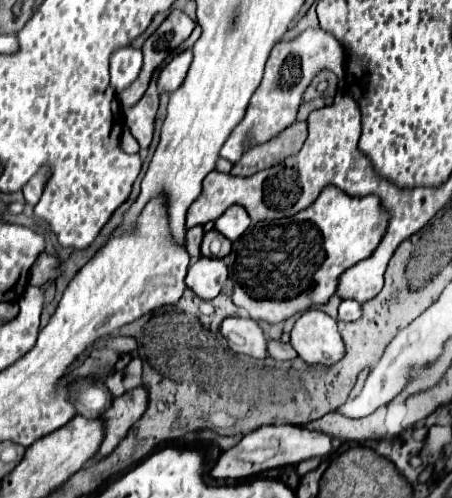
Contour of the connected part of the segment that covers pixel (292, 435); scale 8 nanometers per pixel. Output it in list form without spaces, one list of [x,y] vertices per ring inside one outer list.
[[[265,425],[247,433],[233,449],[225,451],[211,469],[211,475],[215,479],[245,479],[265,469],[273,469],[281,465],[297,465],[303,459],[329,455],[331,451],[333,451],[333,439],[325,433],[309,431],[305,427],[295,427],[295,425]]]

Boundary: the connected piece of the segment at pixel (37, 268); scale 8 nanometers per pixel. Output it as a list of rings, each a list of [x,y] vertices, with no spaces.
[[[39,255],[37,261],[33,263],[31,267],[31,273],[29,273],[29,285],[43,285],[45,281],[49,279],[55,279],[57,277],[57,269],[59,269],[59,261],[53,257],[53,255]]]

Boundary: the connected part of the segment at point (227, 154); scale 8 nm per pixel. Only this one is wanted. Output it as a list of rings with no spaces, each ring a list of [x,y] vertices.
[[[307,29],[291,41],[279,41],[269,55],[263,81],[257,87],[257,91],[253,93],[243,121],[231,131],[229,139],[225,141],[221,157],[235,163],[247,151],[245,143],[249,143],[251,147],[267,143],[271,137],[275,137],[285,127],[289,127],[297,119],[297,111],[299,111],[299,105],[301,105],[301,99],[303,99],[303,91],[307,89],[307,85],[311,83],[311,79],[315,77],[317,71],[331,69],[344,82],[344,57],[344,49],[341,47],[341,43],[335,37],[331,37],[329,33],[325,33],[323,29]]]

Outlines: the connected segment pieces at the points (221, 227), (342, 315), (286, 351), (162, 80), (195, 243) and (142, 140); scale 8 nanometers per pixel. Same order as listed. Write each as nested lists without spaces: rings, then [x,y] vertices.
[[[231,205],[217,221],[215,221],[215,229],[219,233],[223,233],[227,239],[235,241],[239,235],[245,233],[245,229],[251,225],[251,217],[247,213],[245,207],[241,205]]]
[[[345,299],[341,301],[339,305],[339,315],[337,315],[337,321],[341,323],[347,323],[347,321],[355,321],[359,319],[361,315],[361,305],[357,301],[351,301],[351,299]]]
[[[267,339],[267,351],[273,359],[295,359],[297,353],[289,343],[281,343],[275,339]]]
[[[191,49],[175,55],[161,71],[159,75],[159,81],[157,81],[157,87],[159,91],[175,91],[183,81],[185,81],[185,75],[189,71],[189,65],[191,65]]]
[[[195,225],[193,229],[189,229],[187,231],[187,253],[193,257],[193,259],[197,259],[197,257],[201,257],[201,251],[199,251],[199,247],[201,247],[201,239],[203,239],[203,227],[199,225]]]
[[[151,83],[149,89],[145,91],[145,95],[141,97],[141,101],[125,113],[125,123],[131,129],[133,137],[139,141],[141,151],[147,151],[147,147],[151,143],[157,107],[159,107],[159,93],[157,93],[155,83]]]

